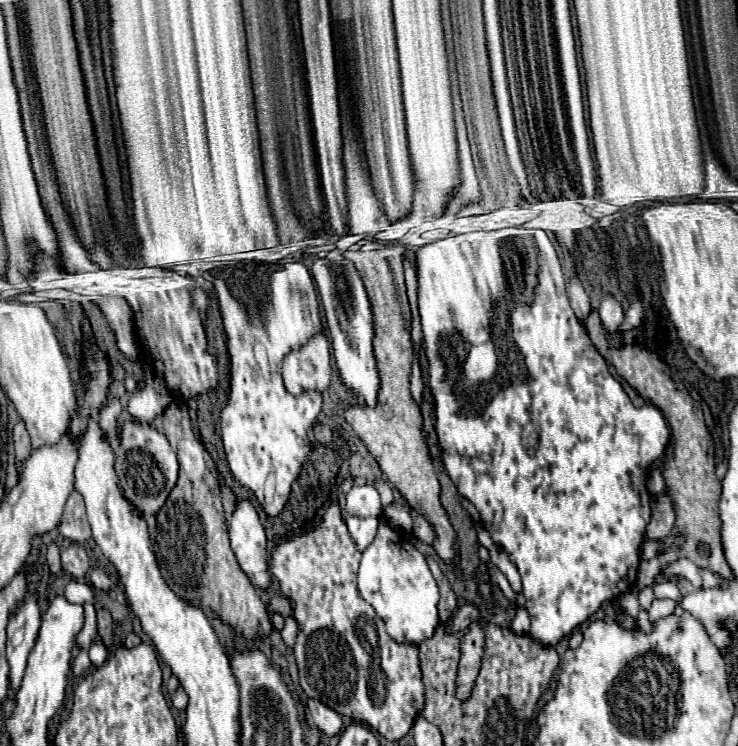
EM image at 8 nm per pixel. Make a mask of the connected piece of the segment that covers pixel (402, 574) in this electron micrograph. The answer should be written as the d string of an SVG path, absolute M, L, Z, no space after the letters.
M382 518L382 522L378 524L378 534L374 538L374 542L362 552L362 560L360 560L360 570L358 570L358 588L360 594L366 602L370 602L374 606L374 610L380 614L380 618L386 622L386 632L396 640L396 642L412 642L412 644L420 644L422 640L430 638L434 634L434 628L438 626L438 586L436 580L432 578L432 572L426 564L426 558L422 552L418 552L410 542L406 540L398 540L400 536L386 524L386 520Z

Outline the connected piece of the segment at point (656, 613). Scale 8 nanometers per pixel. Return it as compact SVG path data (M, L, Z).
M654 598L654 600L652 600L652 606L650 606L650 610L648 610L650 620L654 622L656 618L664 618L664 616L672 614L672 612L674 612L674 606L676 606L674 600L660 600L660 598Z

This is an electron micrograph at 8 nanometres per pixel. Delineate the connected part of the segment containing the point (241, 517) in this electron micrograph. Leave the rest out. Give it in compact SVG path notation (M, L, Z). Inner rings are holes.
M238 500L228 526L232 550L254 586L268 588L272 576L268 572L266 534L258 512L250 500Z

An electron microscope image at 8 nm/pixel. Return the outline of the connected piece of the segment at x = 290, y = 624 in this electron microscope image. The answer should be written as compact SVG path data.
M290 616L290 618L286 618L284 630L282 630L282 638L284 638L284 644L286 644L288 648L294 646L294 642L296 642L296 634L298 634L298 624L296 624L296 620Z

